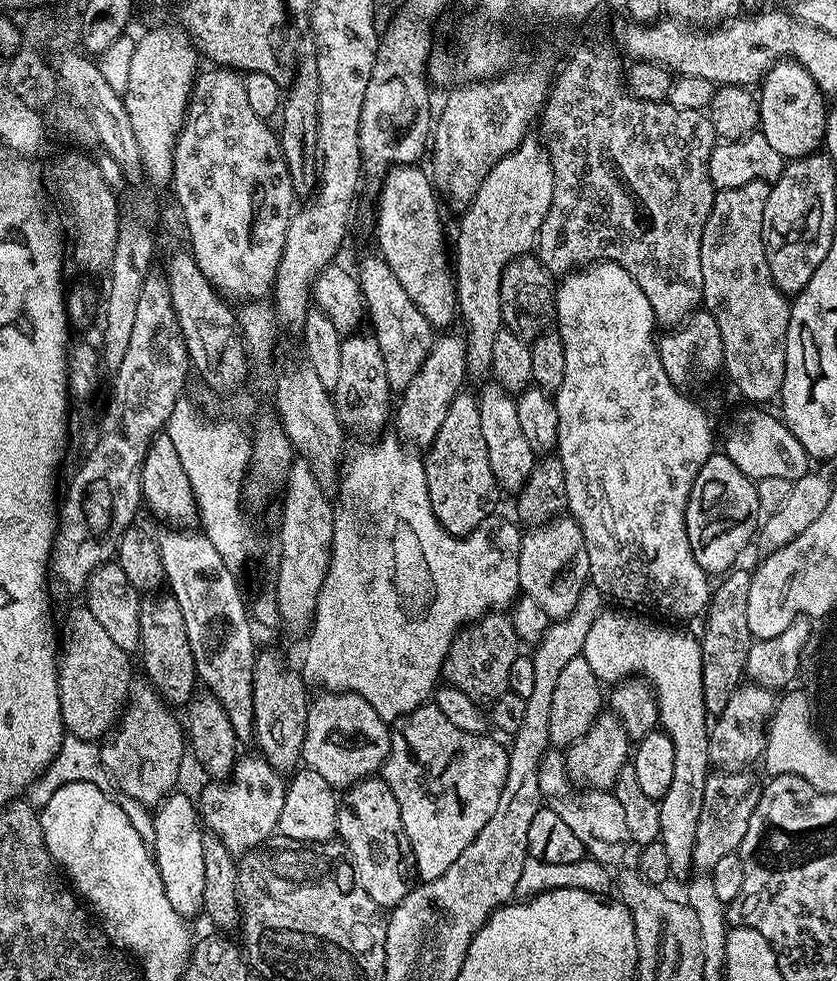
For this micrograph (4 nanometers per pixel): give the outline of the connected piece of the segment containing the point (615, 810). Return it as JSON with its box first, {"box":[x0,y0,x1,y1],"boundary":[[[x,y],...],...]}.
{"box":[538,750,630,865],"boundary":[[[549,750],[544,753],[538,770],[538,784],[543,803],[574,830],[582,842],[585,853],[600,864],[619,865],[630,849],[630,830],[626,830],[626,813],[612,790],[577,790],[566,775],[566,756],[563,751]]]}

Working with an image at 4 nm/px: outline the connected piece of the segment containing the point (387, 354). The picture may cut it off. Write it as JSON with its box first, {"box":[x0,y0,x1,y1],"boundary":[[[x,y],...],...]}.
{"box":[358,254,434,377],"boundary":[[[373,254],[360,264],[358,271],[360,292],[363,296],[363,307],[367,319],[372,319],[371,331],[374,333],[378,346],[382,350],[382,358],[388,367],[389,377],[396,375],[407,377],[410,370],[415,370],[426,362],[434,343],[434,329],[418,310],[414,302],[410,302],[410,294],[402,290],[402,282],[394,278],[394,270],[384,261],[383,256]]]}

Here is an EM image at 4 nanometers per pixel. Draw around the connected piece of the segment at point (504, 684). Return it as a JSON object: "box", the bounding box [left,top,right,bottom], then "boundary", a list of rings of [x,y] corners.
{"box":[442,614,522,706],"boundary":[[[489,614],[481,616],[475,624],[469,624],[456,633],[454,642],[448,651],[448,657],[444,659],[442,676],[451,687],[462,690],[473,700],[475,704],[490,706],[503,692],[508,691],[508,679],[510,678],[510,666],[522,655],[522,645],[518,634],[514,634],[512,621],[504,614]]]}

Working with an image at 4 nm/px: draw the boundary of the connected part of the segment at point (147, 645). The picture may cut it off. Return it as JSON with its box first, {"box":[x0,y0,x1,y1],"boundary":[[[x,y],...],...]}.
{"box":[140,594,198,705],"boundary":[[[170,594],[164,597],[145,599],[140,609],[140,655],[144,660],[144,668],[151,687],[169,703],[185,705],[195,693],[198,686],[194,656],[191,653],[190,640],[186,633],[186,622],[182,608],[176,598]]]}

